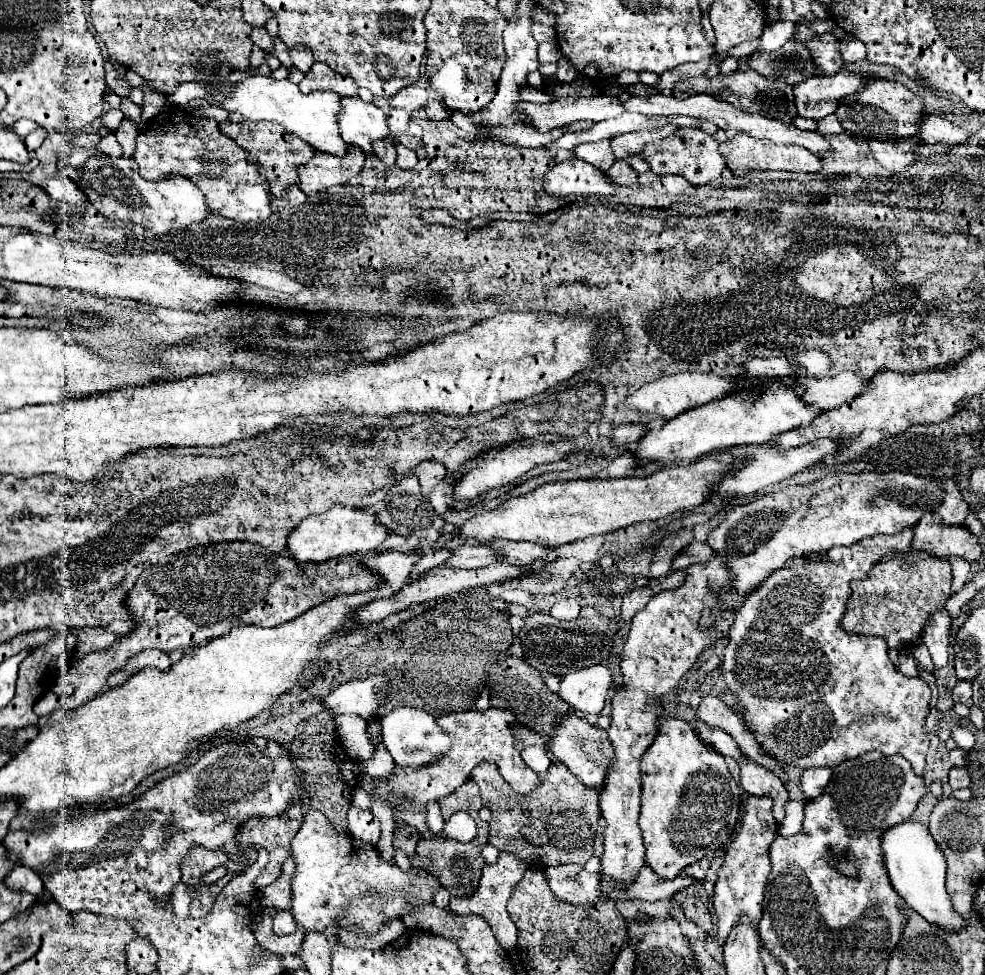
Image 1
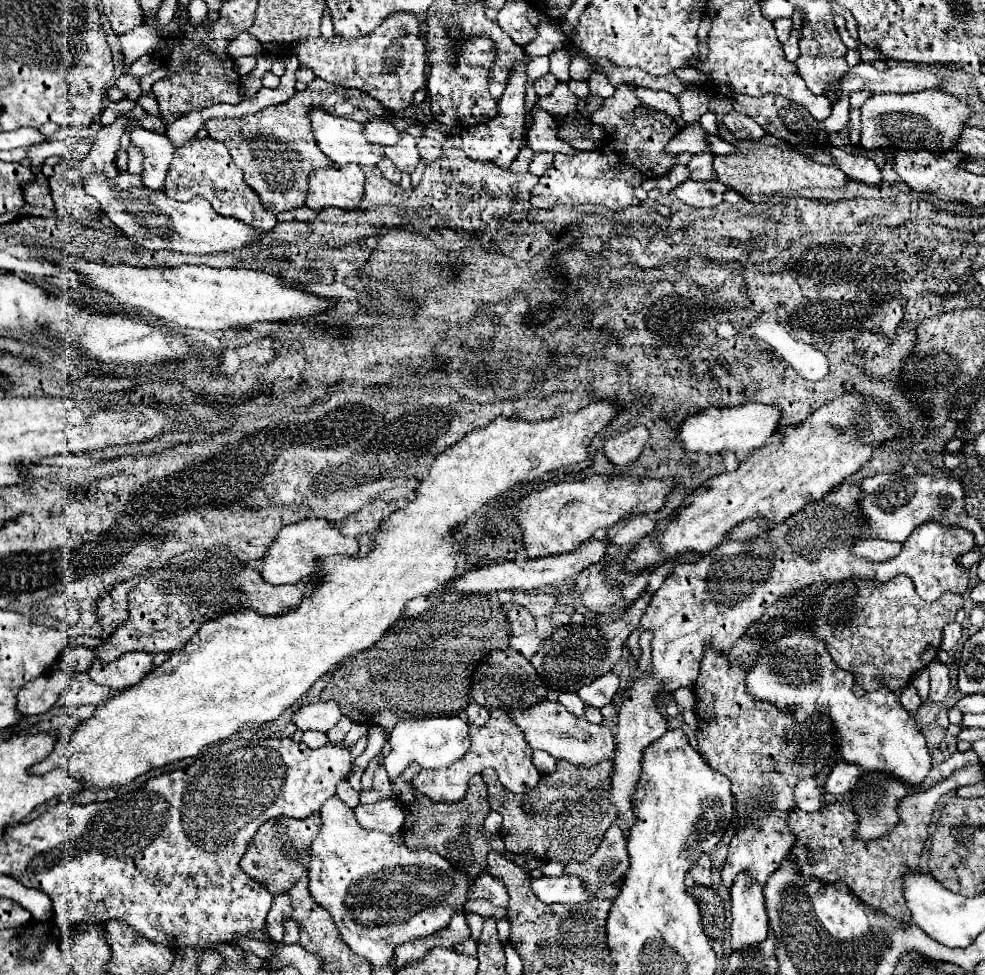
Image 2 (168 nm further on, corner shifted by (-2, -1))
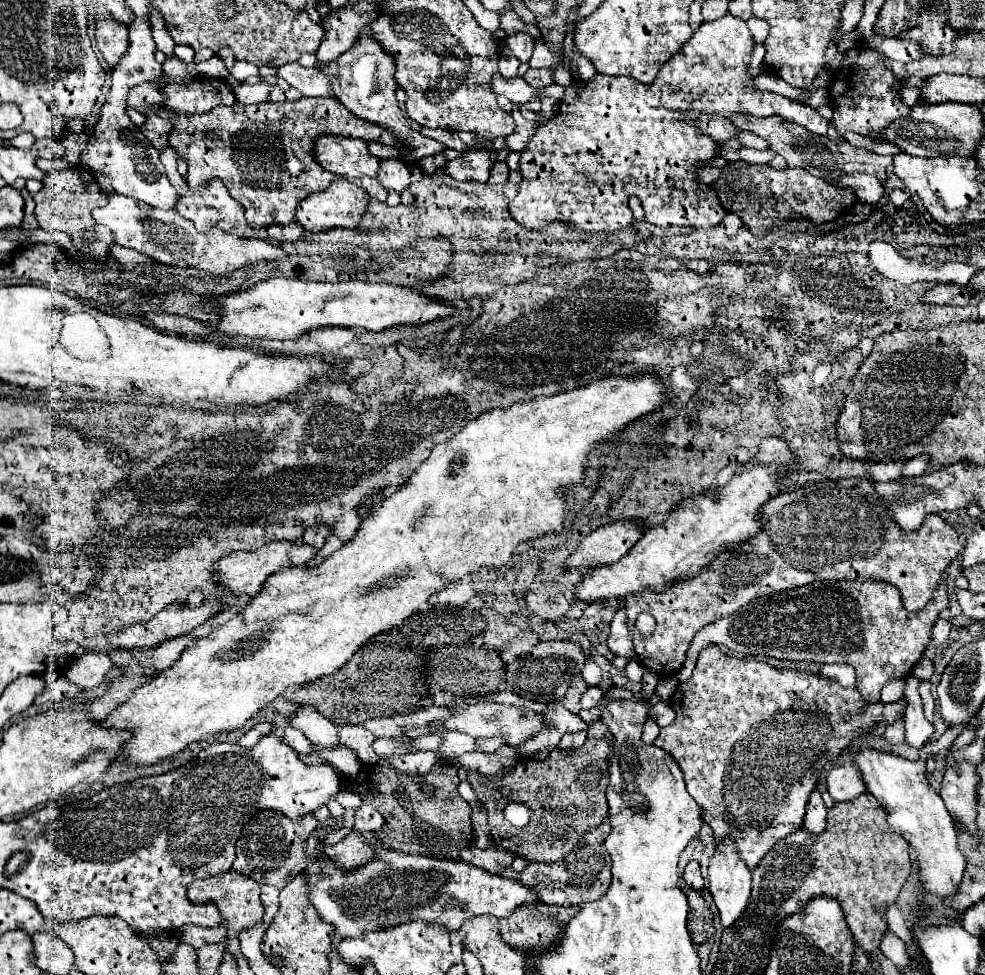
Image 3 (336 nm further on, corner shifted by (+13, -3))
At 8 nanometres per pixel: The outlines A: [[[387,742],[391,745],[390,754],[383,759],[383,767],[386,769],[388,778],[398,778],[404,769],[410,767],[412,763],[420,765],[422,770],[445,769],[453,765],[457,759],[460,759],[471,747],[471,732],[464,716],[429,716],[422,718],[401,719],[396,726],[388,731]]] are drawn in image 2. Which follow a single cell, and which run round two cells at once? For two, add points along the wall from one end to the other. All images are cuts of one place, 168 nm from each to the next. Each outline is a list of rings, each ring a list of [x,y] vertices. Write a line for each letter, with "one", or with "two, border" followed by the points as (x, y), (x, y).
A: one

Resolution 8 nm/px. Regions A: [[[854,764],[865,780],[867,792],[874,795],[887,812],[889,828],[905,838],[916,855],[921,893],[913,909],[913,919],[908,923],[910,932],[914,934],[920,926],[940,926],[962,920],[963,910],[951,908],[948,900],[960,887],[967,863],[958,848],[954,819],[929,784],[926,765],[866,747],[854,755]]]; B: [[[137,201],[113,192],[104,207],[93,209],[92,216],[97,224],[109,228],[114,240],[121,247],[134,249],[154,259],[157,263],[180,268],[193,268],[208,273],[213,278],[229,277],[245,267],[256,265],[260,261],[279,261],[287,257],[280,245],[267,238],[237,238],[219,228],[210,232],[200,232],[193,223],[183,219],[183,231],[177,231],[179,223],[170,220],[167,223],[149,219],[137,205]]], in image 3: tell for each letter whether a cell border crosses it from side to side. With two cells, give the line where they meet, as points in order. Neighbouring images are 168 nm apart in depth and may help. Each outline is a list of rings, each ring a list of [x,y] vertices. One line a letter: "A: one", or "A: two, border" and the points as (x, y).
A: one
B: one

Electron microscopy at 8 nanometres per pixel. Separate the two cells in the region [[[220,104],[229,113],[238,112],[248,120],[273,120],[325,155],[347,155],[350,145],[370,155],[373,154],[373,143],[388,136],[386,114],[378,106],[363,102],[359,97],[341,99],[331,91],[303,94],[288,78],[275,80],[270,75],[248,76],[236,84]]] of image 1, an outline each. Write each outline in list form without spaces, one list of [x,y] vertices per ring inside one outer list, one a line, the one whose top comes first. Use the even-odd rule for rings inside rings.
[[[251,75],[236,84],[220,104],[229,113],[238,112],[248,120],[273,120],[325,155],[341,157],[349,153],[350,145],[342,139],[338,125],[341,98],[334,92],[303,94],[298,85],[288,78],[275,80],[270,75]]]
[[[359,97],[341,99],[338,125],[342,139],[365,155],[373,154],[373,143],[388,136],[386,114]]]

